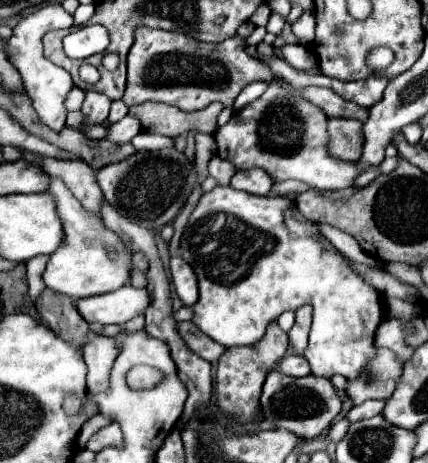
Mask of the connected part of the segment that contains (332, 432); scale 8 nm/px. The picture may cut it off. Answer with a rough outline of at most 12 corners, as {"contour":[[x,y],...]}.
{"contour":[[345,418],[335,422],[328,432],[335,443],[346,435],[350,423]]}

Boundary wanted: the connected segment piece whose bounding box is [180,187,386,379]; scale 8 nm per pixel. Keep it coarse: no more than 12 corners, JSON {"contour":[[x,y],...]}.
{"contour":[[202,195],[192,321],[254,345],[308,303],[304,357],[356,379],[382,295],[294,199]]}

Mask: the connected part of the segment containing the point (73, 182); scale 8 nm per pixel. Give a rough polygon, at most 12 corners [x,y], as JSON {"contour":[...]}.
{"contour":[[40,157],[84,209],[100,215],[102,191],[86,163]]}

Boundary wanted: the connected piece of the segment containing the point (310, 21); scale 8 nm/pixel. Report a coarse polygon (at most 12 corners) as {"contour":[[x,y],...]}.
{"contour":[[312,11],[302,13],[292,31],[302,45],[314,41],[316,19]]}

